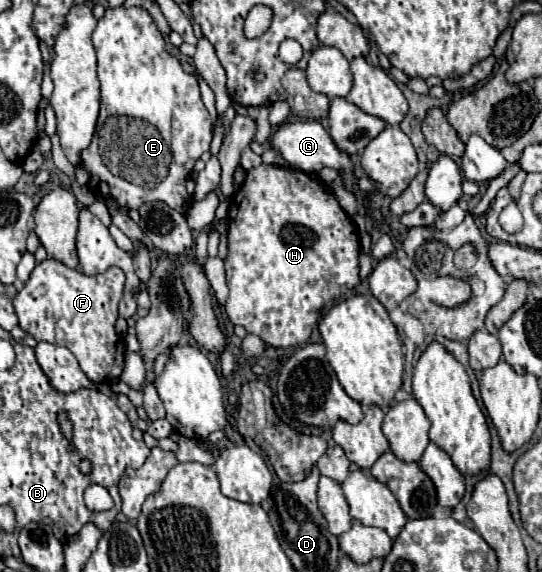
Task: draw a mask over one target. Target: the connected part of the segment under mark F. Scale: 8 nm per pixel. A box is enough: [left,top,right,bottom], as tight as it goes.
[16,258,124,384]

